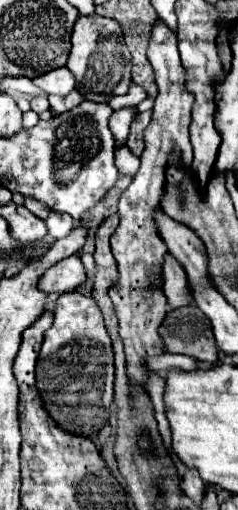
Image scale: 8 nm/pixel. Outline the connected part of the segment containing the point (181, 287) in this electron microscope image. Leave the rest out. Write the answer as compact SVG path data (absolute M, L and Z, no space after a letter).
M165 257L165 267L163 267L163 291L167 297L167 303L171 309L181 309L193 303L191 293L187 291L187 275L181 267L181 263L173 257Z

